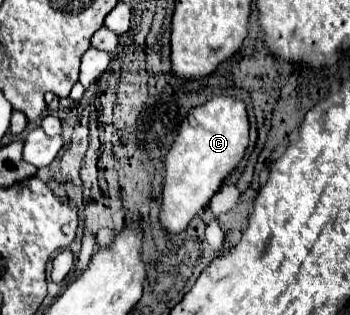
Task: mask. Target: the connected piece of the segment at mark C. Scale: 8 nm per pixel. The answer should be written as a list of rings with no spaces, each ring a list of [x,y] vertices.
[[[218,95],[192,109],[182,121],[178,135],[166,153],[160,225],[166,233],[176,235],[188,227],[200,209],[222,187],[224,179],[238,167],[248,147],[248,115],[240,99]]]

